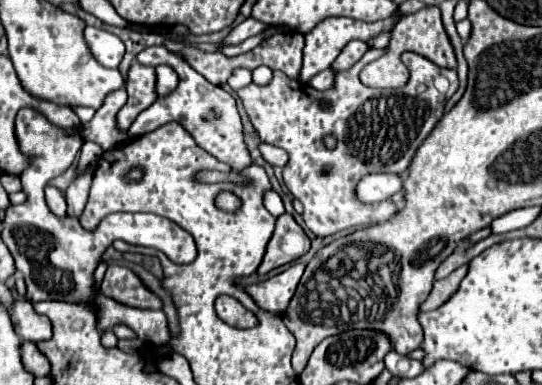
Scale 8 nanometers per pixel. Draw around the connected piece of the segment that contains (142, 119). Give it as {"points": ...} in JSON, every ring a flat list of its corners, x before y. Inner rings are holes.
{"points":[[163,45,145,48,143,52,137,54,136,58,139,63,147,66,156,67,158,64,171,66,175,72,179,72,179,84,169,96,155,100,153,106,143,110,135,118,135,122,131,124,131,136,141,136,167,122,179,122,195,138,195,142,203,150,213,154,217,160,227,162,235,170,243,170,243,168,251,166,253,160,243,142,243,126,241,126,241,118,239,118,235,100,223,88,219,88,211,82,205,82,205,78,197,70,193,70,189,66,189,62,185,62,185,58,181,58,181,54,175,54]]}

